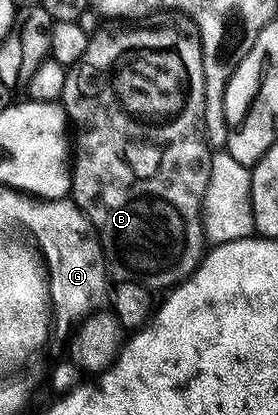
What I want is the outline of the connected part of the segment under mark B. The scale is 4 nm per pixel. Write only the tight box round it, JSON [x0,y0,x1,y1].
[59,18,211,290]

